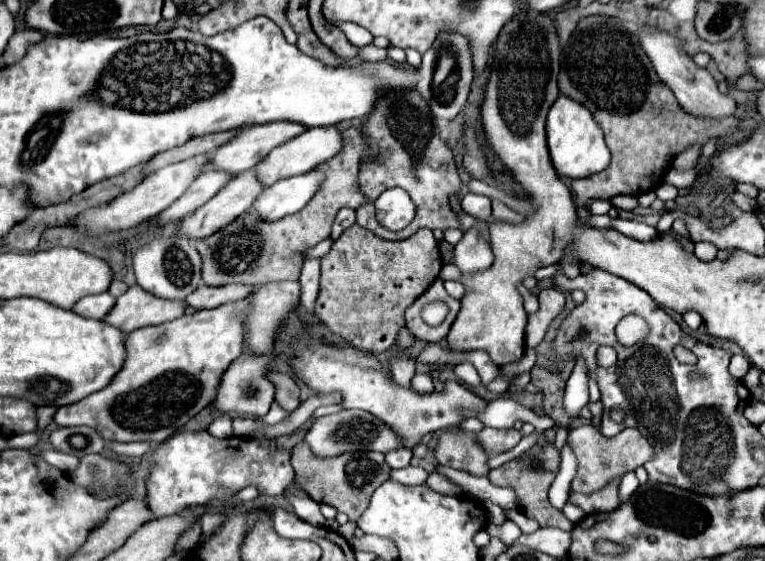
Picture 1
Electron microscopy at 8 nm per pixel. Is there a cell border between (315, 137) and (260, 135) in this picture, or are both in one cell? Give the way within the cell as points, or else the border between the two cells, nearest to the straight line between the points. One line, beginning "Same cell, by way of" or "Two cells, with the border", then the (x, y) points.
Two cells, with the border (255, 168), (272, 150), (289, 142), (292, 138), (305, 133), (308, 128)

